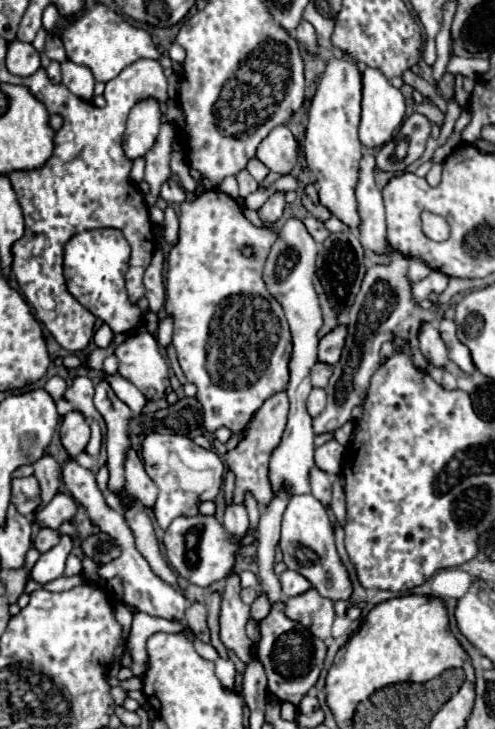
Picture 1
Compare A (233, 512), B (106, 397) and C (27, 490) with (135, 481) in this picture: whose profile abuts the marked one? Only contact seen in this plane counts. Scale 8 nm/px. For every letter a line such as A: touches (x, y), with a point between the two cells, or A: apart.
A: apart
B: touches (124, 474)
C: apart

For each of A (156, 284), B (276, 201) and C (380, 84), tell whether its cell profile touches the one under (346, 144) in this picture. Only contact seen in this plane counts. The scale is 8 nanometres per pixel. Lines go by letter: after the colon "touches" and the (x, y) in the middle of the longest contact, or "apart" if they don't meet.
A: apart
B: apart
C: touches (360, 110)

